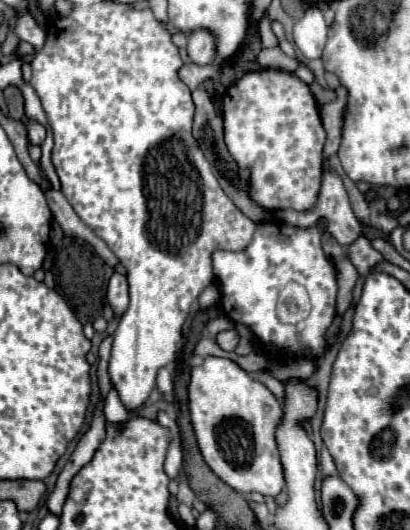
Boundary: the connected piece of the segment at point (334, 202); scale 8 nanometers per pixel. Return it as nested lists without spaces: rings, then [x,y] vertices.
[[[335,172],[323,174],[319,202],[313,210],[307,210],[307,212],[279,210],[275,214],[275,218],[283,224],[295,224],[299,228],[315,226],[315,222],[319,222],[319,218],[325,218],[327,232],[331,232],[333,238],[345,248],[347,248],[347,244],[351,244],[351,240],[357,240],[359,236],[363,236],[363,228],[351,210],[343,182]]]

